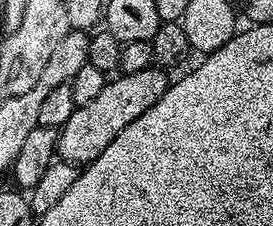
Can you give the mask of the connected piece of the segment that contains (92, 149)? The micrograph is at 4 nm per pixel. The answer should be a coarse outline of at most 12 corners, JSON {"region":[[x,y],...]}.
{"region":[[151,67],[107,80],[58,130],[57,156],[85,167],[156,99]]}

